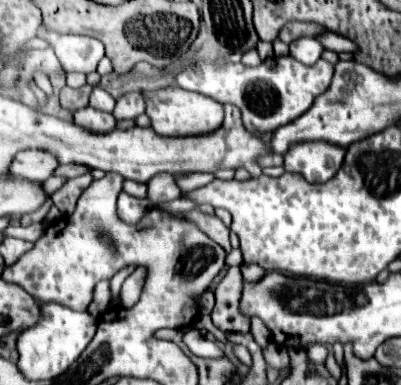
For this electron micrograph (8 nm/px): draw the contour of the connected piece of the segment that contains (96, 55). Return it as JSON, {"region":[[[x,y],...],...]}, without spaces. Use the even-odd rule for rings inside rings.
{"region":[[[42,26],[40,36],[52,46],[66,72],[94,72],[104,58],[104,44],[90,36],[60,34]]]}

